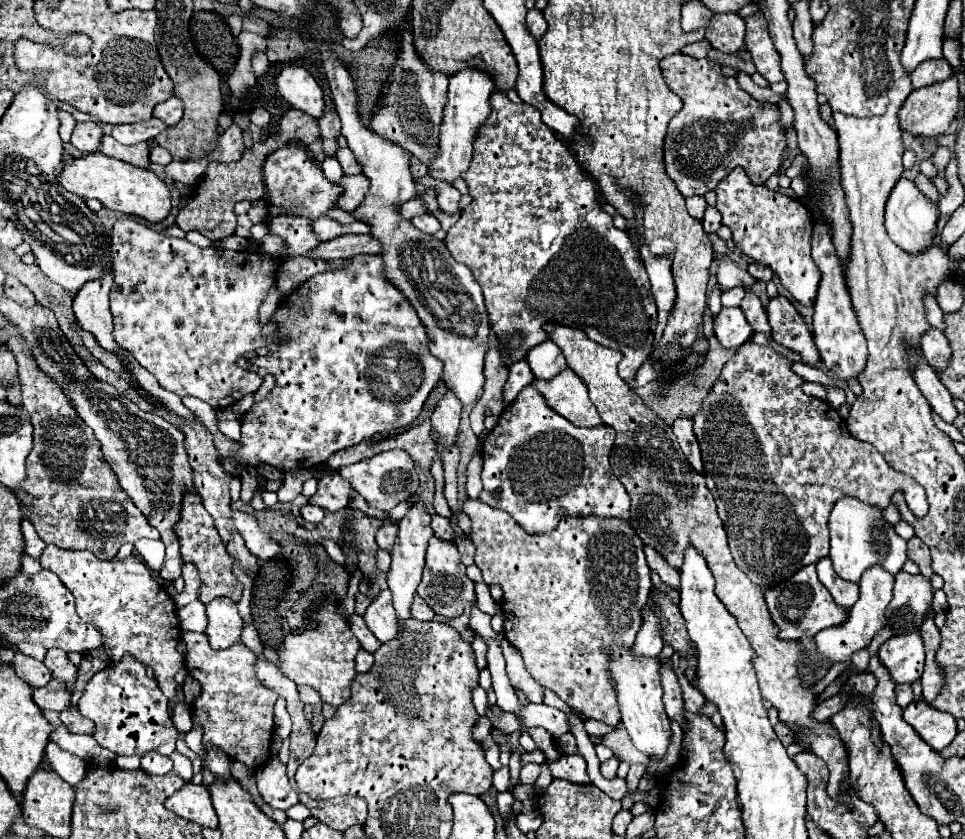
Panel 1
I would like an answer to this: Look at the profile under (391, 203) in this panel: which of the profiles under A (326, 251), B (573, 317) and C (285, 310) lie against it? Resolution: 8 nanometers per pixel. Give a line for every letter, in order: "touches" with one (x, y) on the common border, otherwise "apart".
A: touches (377, 240)
B: touches (476, 281)
C: touches (415, 312)

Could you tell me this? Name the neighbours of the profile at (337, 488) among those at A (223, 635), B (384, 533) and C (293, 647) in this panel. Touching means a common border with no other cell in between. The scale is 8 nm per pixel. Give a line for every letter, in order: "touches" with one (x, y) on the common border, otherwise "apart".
A: apart
B: apart
C: apart

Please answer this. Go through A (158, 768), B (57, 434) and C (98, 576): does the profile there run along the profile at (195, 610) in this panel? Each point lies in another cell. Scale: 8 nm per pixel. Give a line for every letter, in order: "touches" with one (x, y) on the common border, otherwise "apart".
A: apart
B: apart
C: touches (178, 620)

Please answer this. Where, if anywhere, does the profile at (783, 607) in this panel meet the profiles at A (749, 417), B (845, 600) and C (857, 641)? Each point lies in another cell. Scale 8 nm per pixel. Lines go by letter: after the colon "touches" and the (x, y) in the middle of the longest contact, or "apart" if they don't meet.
A: touches (790, 576)
B: touches (828, 590)
C: touches (833, 625)

